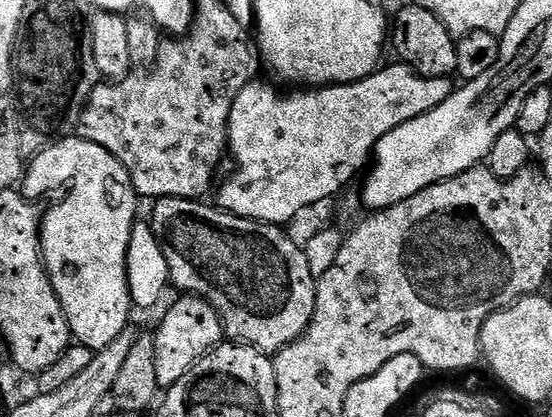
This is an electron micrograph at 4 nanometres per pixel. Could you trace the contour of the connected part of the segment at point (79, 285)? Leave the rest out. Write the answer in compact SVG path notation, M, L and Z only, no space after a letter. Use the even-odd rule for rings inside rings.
M79 134L47 145L36 157L31 157L22 181L23 195L29 200L39 201L39 196L51 192L68 192L61 204L45 211L40 226L40 255L44 257L44 268L48 271L50 282L58 294L58 302L68 319L68 329L72 331L75 343L86 346L92 353L106 350L114 338L129 331L128 319L134 313L134 305L128 289L126 274L126 254L130 246L132 227L137 224L136 203L138 197L128 171L102 146L84 140Z

